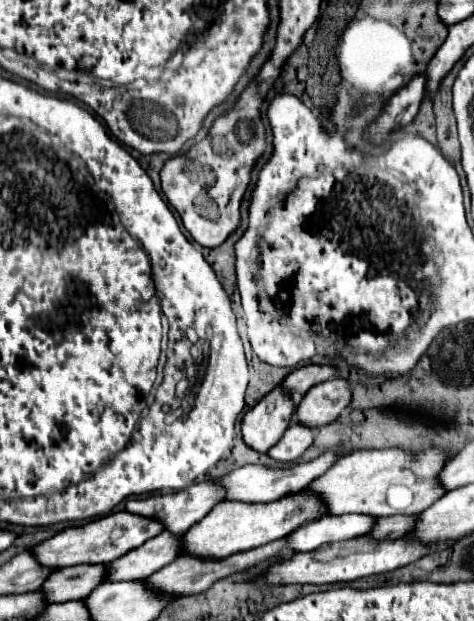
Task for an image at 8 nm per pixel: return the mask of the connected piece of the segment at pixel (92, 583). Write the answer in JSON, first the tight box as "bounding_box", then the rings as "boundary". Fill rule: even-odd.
{"bounding_box":[46,565,108,603],"boundary":[[[74,565],[56,569],[50,575],[46,585],[46,593],[54,597],[52,603],[72,601],[72,599],[86,599],[98,585],[104,583],[108,575],[108,565]]]}

